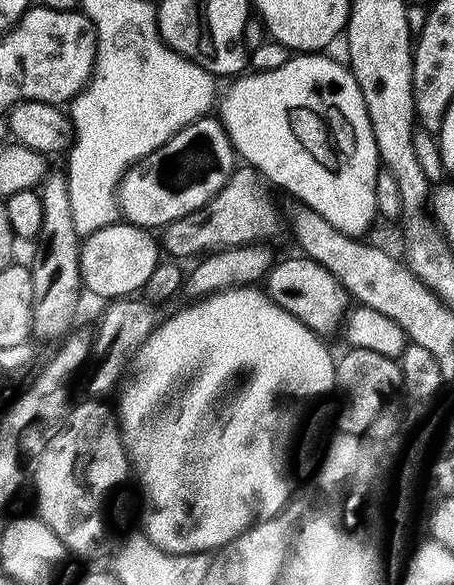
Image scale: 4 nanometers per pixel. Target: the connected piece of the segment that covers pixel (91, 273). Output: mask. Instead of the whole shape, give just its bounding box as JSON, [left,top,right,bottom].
[80,223,162,299]

